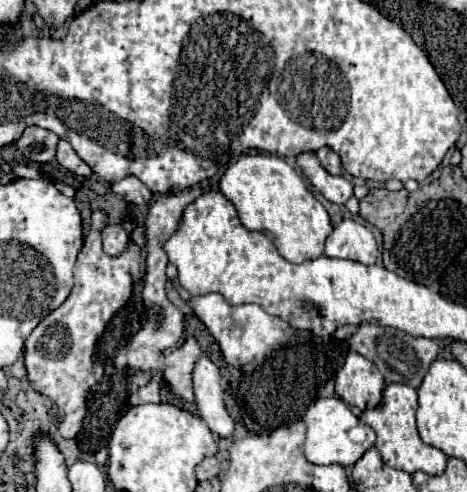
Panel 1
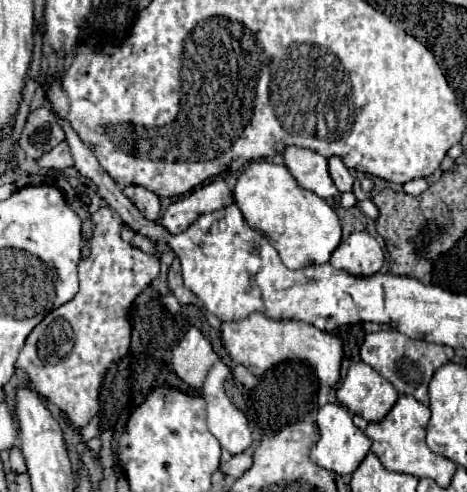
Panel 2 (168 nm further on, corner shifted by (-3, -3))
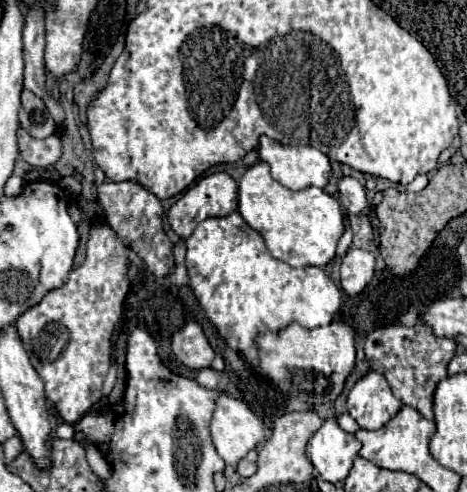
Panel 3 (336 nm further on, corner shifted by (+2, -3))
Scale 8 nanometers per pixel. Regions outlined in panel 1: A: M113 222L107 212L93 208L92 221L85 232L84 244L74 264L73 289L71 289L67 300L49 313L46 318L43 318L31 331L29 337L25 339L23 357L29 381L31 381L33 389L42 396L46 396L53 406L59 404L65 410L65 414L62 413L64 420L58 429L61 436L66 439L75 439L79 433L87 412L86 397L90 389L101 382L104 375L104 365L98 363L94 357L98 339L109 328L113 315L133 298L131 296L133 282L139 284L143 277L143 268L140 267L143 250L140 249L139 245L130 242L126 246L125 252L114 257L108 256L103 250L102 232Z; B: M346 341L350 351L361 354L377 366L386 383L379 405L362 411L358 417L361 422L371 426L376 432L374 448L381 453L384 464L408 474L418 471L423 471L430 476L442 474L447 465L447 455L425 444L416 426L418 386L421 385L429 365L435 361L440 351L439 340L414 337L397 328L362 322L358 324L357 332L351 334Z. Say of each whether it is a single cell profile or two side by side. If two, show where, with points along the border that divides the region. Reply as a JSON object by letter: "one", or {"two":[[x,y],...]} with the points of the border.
{"A":"one","B":{"two":[[386,384],[391,382],[407,383],[417,389]]}}

